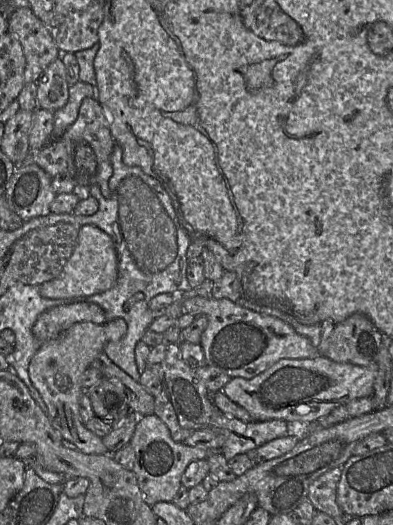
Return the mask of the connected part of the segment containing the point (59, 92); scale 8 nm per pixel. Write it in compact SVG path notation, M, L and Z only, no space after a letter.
M61 57L51 62L35 83L38 108L54 112L67 103L70 86Z

